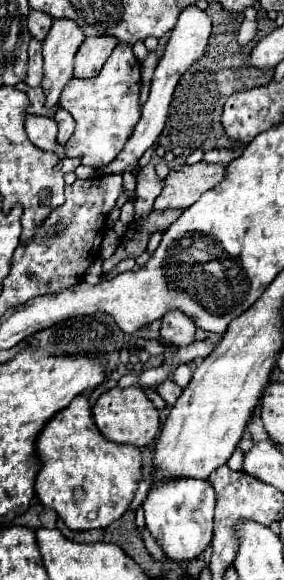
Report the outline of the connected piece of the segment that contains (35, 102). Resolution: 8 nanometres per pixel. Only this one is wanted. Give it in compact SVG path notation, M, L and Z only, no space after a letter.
M21 83L21 85L17 85L17 89L29 95L27 113L31 113L31 115L49 115L49 117L53 117L55 111L59 109L59 105L55 105L53 109L45 109L45 93L43 93L41 87L29 87L27 83Z

